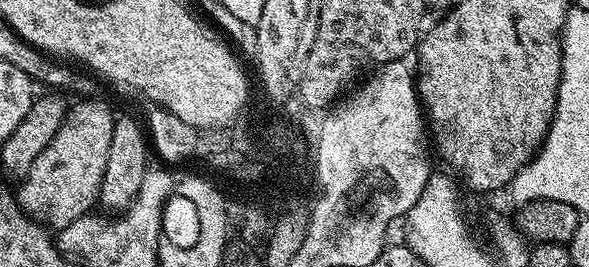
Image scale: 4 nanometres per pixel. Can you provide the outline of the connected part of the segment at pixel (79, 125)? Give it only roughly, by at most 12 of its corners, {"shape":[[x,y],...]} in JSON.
{"shape":[[80,99],[19,183],[49,230],[100,201],[114,112]]}

